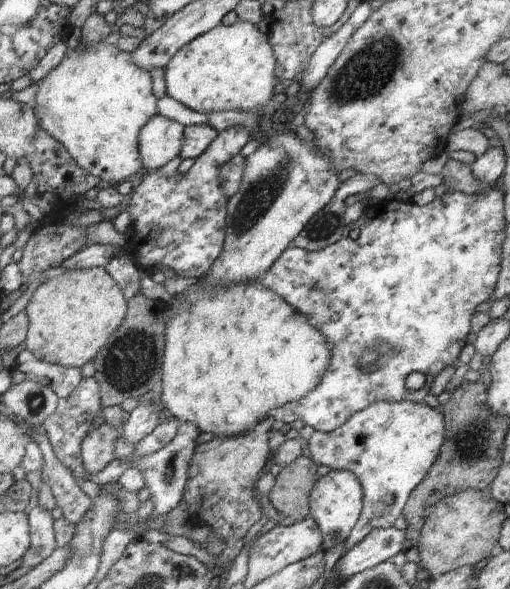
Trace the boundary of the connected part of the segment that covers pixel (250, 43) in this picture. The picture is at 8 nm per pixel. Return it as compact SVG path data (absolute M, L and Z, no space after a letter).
M239 21L233 26L219 25L217 28L197 37L181 49L167 68L164 69L167 81L167 94L186 107L203 114L225 111L258 112L268 109L271 97L275 95L275 79L278 62L270 42L269 32L261 33L252 22Z

